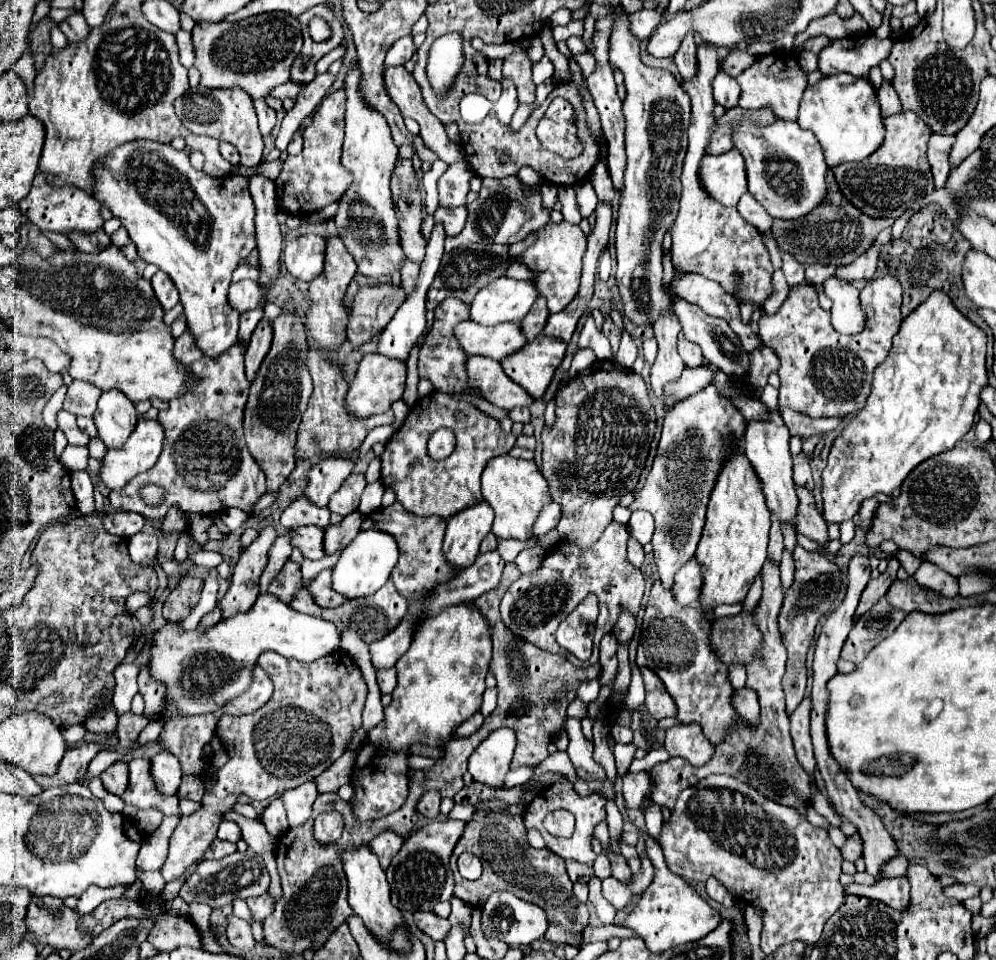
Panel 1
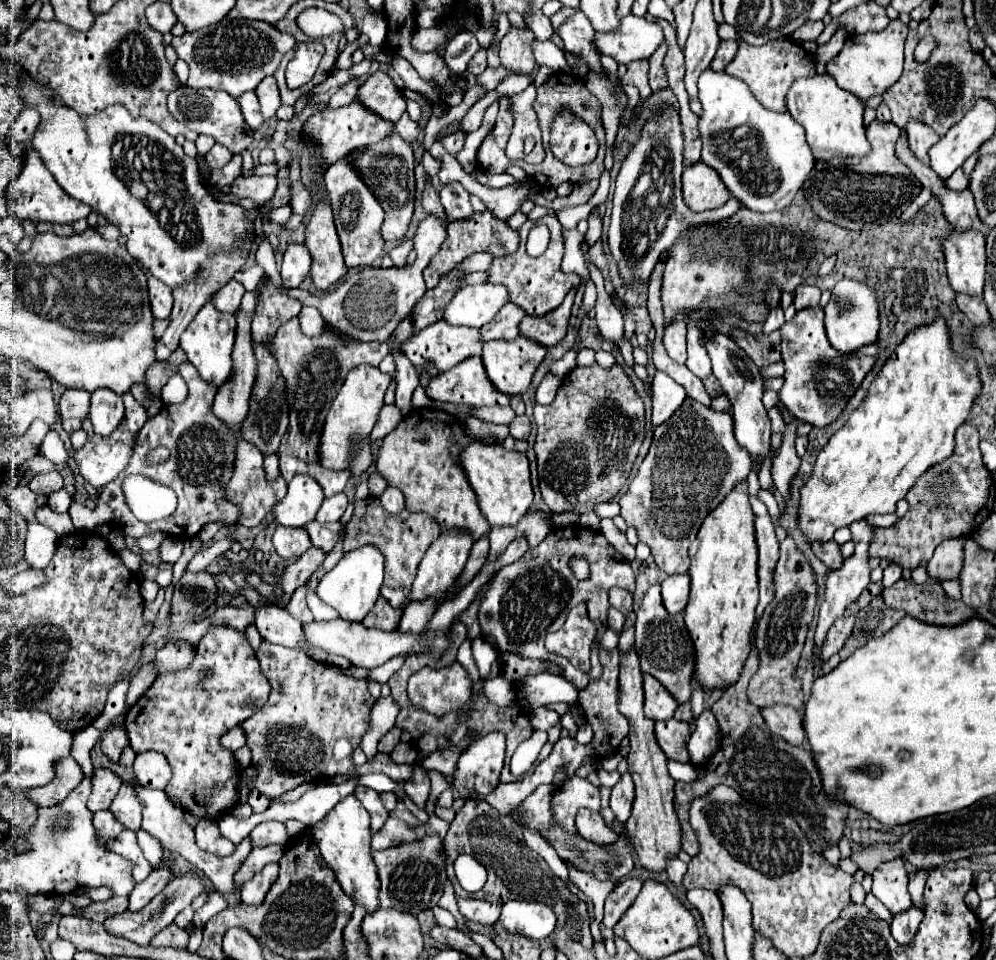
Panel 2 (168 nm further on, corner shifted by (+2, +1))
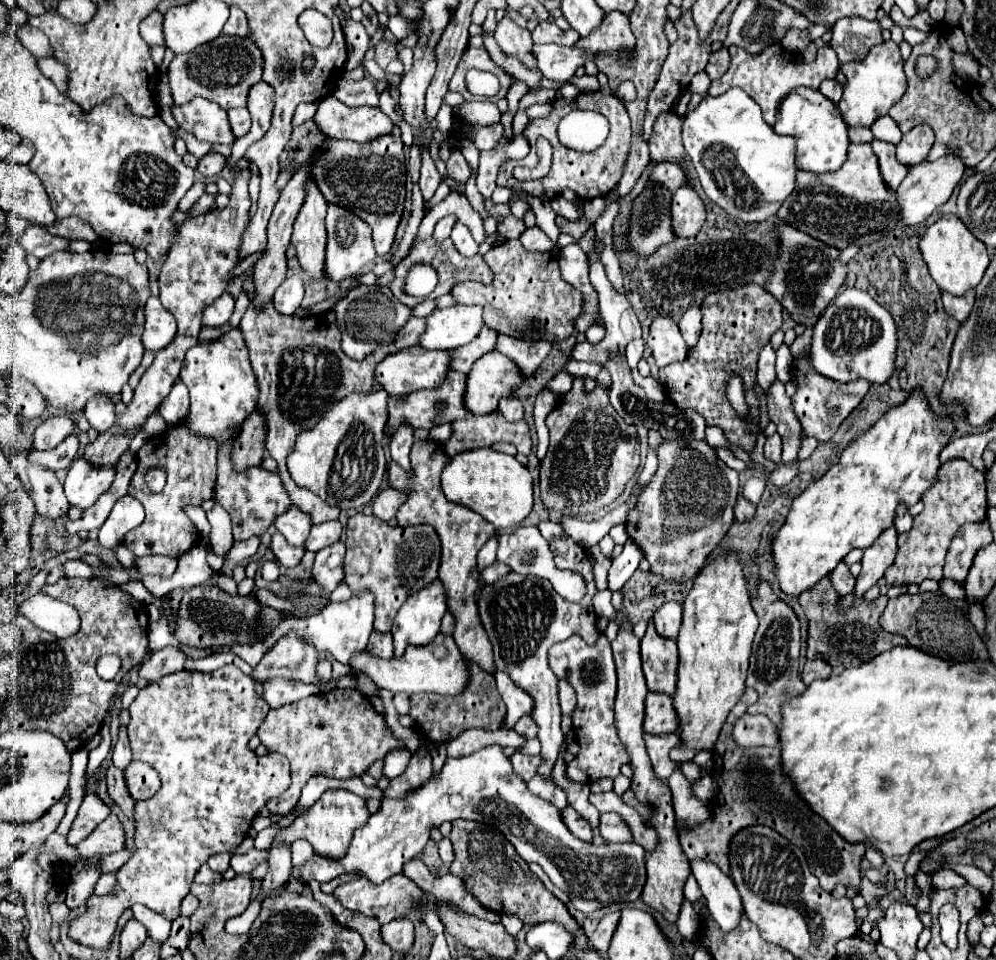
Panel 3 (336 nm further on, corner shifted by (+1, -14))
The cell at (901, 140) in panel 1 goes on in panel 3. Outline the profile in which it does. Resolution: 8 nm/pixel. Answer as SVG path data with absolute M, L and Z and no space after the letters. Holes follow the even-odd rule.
M853 143L849 147L849 159L841 169L831 173L797 171L795 195L785 199L777 215L795 229L835 249L843 249L847 245L871 245L885 239L889 231L897 227L901 207L897 203L895 189L891 189L881 177L879 161L871 143Z

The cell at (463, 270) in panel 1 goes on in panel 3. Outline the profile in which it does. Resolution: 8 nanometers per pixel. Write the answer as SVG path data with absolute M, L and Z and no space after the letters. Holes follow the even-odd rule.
M411 317L405 327L399 331L399 335L395 337L395 345L397 349L407 349L419 343L419 337L423 335L427 327L427 319L425 317Z

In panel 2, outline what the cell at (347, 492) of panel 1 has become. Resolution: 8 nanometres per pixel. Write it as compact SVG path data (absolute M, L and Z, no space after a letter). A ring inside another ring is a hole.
M336 494L332 498L326 498L320 506L320 510L316 512L316 522L338 522L340 516L344 514L348 506L348 498L346 494Z

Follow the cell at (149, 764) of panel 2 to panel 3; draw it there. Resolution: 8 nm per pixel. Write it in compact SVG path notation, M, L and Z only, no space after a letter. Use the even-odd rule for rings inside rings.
M131 761L131 765L125 771L125 781L127 781L131 797L137 801L151 799L161 787L159 775L151 769L151 765L143 761Z

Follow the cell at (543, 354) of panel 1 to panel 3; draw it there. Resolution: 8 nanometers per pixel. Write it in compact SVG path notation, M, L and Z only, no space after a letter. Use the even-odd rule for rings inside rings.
M503 353L483 355L467 375L467 407L473 415L491 415L497 411L499 401L511 397L523 381L521 369Z

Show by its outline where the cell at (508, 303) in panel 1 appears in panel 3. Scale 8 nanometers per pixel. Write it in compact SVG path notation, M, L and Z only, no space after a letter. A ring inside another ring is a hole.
M453 305L435 309L427 317L427 331L421 335L419 345L439 351L457 349L471 343L483 325L483 307L479 305Z

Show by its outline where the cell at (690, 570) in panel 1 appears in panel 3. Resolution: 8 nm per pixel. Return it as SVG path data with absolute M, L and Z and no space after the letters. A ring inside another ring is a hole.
M677 601L663 603L657 609L657 619L653 617L655 627L659 629L659 635L675 639L677 633L679 633L679 627L681 627L681 615L683 615L683 605L681 603L677 603Z

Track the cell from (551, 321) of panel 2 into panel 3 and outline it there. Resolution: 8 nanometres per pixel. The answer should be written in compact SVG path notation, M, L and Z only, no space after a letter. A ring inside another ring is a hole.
M499 335L499 347L503 355L513 359L517 367L523 371L523 375L533 375L543 359L551 353L551 343L549 341L525 341L509 335Z

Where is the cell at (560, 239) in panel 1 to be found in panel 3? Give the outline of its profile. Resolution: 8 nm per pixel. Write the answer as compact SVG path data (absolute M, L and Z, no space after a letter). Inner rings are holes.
M509 239L487 251L485 259L495 281L489 285L475 281L457 283L451 291L457 303L481 305L485 309L485 325L503 335L515 335L527 341L563 341L575 333L575 319L581 313L583 295L561 277L559 261L551 251L527 251L519 239Z

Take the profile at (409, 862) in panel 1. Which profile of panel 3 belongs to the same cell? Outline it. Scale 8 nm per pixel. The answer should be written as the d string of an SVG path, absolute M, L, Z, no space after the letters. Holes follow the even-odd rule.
M395 873L391 875L389 879L385 879L381 885L375 885L371 883L369 879L359 879L355 883L345 883L341 887L337 887L333 891L335 897L339 897L339 901L353 909L353 911L361 911L363 915L371 917L371 919L377 919L381 925L383 923L389 923L393 919L403 919L403 917L409 917L411 911L421 911L425 907L429 907L429 901L427 901L427 893L407 875L403 873Z

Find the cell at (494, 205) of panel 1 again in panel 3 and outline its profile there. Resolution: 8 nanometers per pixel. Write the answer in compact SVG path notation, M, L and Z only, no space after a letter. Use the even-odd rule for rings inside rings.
M425 239L425 241L421 241L421 243L417 243L417 247L407 255L407 259L403 259L399 265L397 265L397 269L395 269L395 279L393 279L393 283L389 285L389 289L397 295L397 299L401 299L401 303L405 303L405 305L417 305L417 303L421 303L421 301L425 301L423 297L411 297L411 295L407 295L405 291L403 291L403 285L405 285L405 277L407 277L407 273L411 271L411 267L415 267L415 263L429 263L431 267L435 267L435 271L439 273L439 285L437 285L437 289L435 289L435 299L437 297L441 297L441 295L445 295L445 293L449 293L457 283L461 283L461 281L481 281L481 283L491 283L493 281L493 271L489 269L489 265L485 263L485 259L483 259L483 255L473 255L473 257L463 257L457 249L453 249L453 243L451 243L451 239L447 239L447 241L443 241L443 245L437 245L433 239Z

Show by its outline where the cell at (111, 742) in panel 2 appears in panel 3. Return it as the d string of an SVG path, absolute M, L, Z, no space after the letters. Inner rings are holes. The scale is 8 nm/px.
M109 765L107 771L105 771L105 781L107 781L109 795L115 799L117 805L121 805L123 813L133 821L133 805L135 805L135 801L131 799L129 791L127 791L127 783L125 783L123 773L115 765Z

